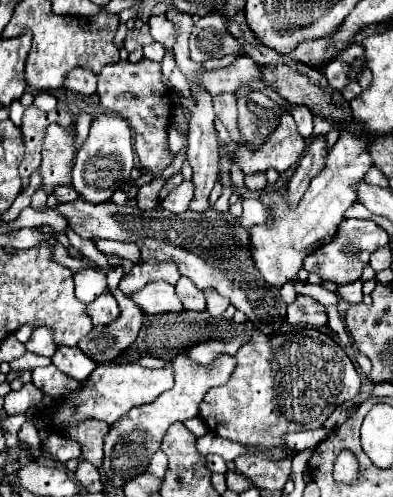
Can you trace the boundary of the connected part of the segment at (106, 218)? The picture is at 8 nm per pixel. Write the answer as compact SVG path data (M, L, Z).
M76 199L72 203L58 205L56 211L66 215L68 227L84 239L102 237L102 239L112 239L112 241L130 241L130 243L136 243L140 247L142 261L148 261L148 259L174 261L180 269L180 275L186 275L188 279L192 279L192 283L196 287L200 287L200 289L212 287L222 297L228 297L230 303L238 311L248 315L254 329L258 329L266 337L272 337L272 335L280 333L280 327L286 321L286 303L280 299L280 291L264 285L260 273L256 271L256 267L252 267L252 257L248 255L248 229L244 229L240 225L234 225L234 223L220 223L220 213L216 209L208 209L208 213L190 213L190 209L188 209L184 213L174 215L174 213L164 211L164 209L142 211L138 207L116 205L112 201L104 201L104 203L94 205L94 203L88 203L84 199Z

